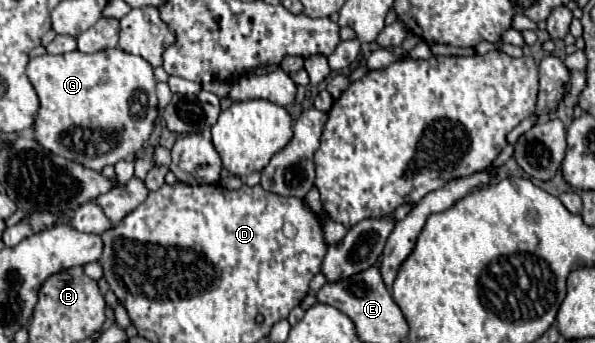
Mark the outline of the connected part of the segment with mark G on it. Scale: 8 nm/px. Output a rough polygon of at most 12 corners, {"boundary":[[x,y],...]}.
{"boundary":[[119,48],[29,60],[43,148],[101,172],[157,118]]}

